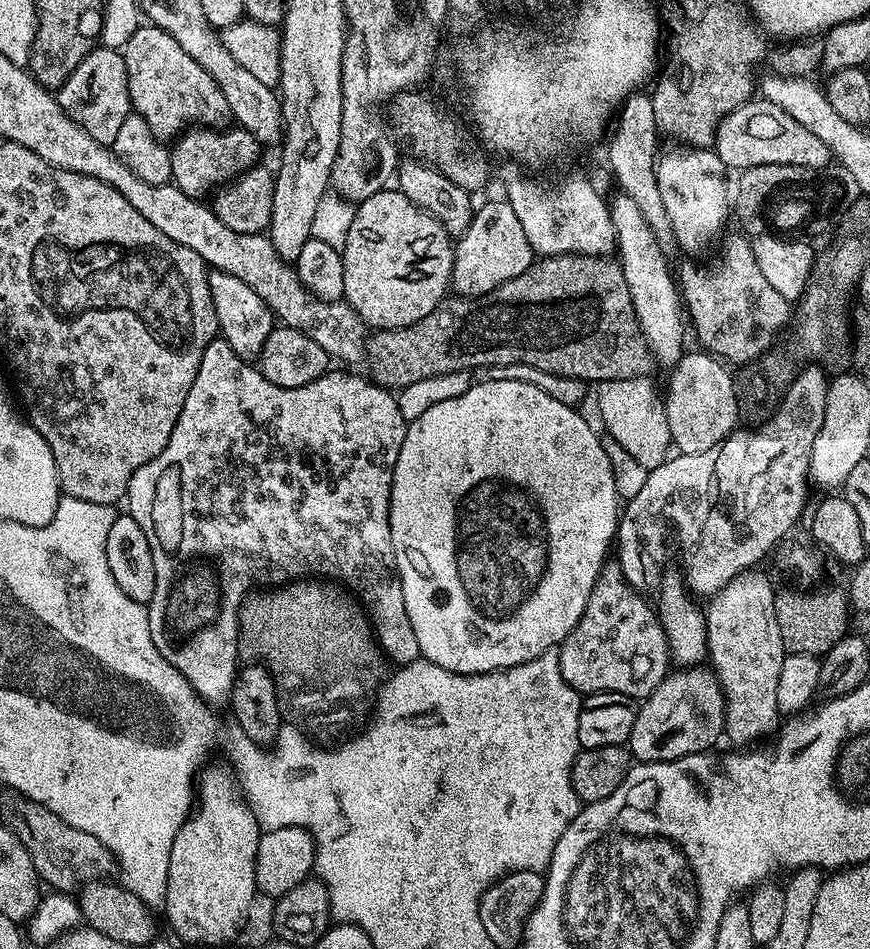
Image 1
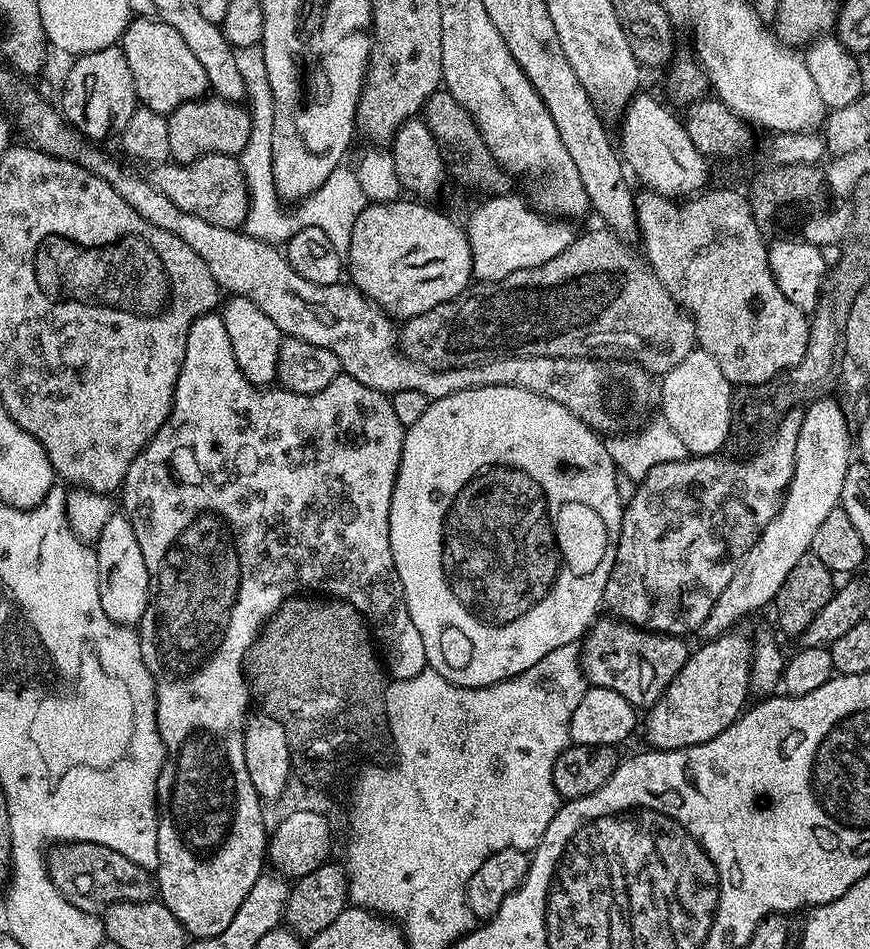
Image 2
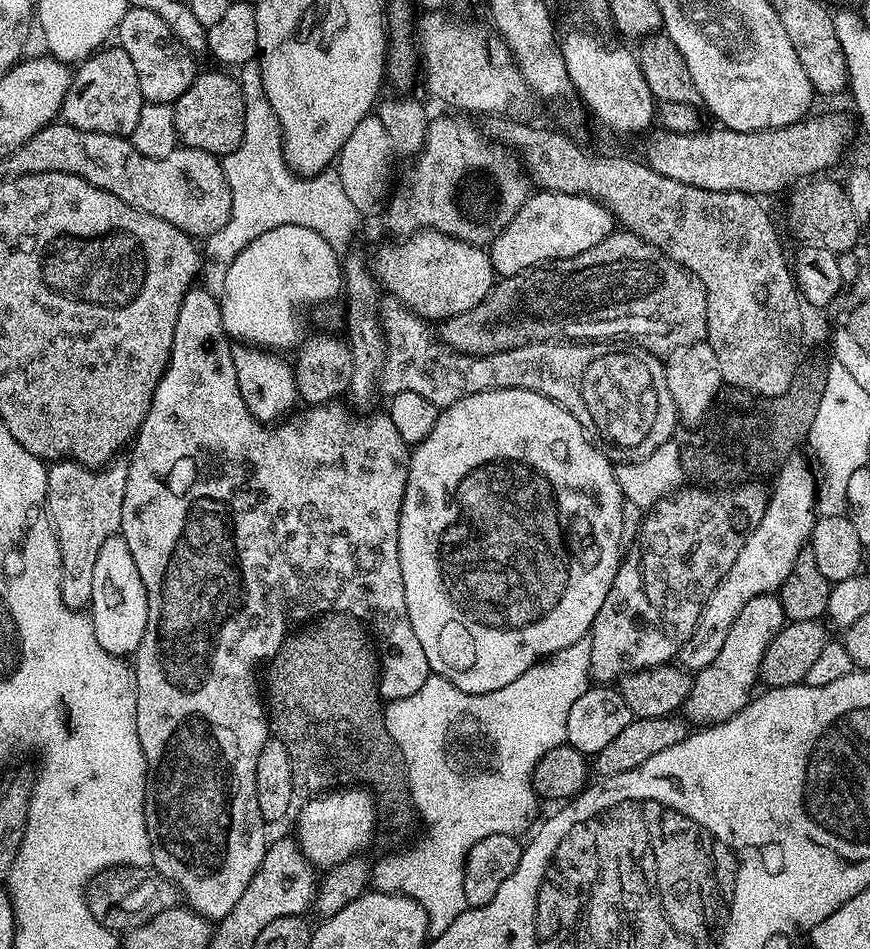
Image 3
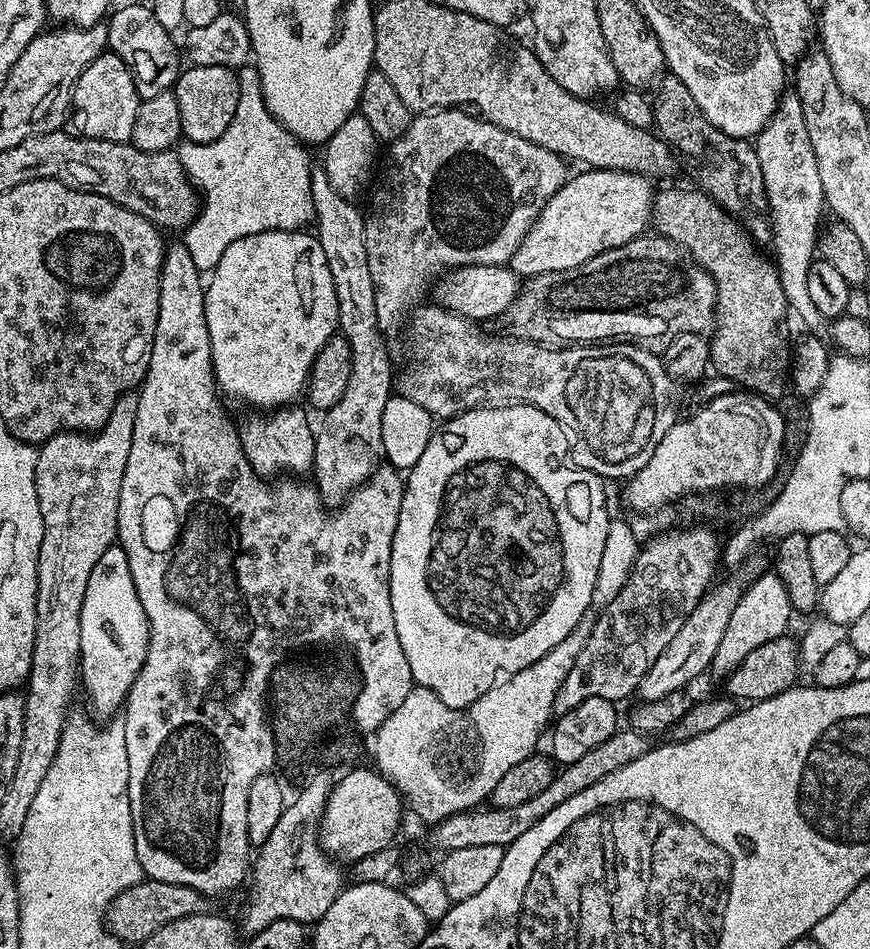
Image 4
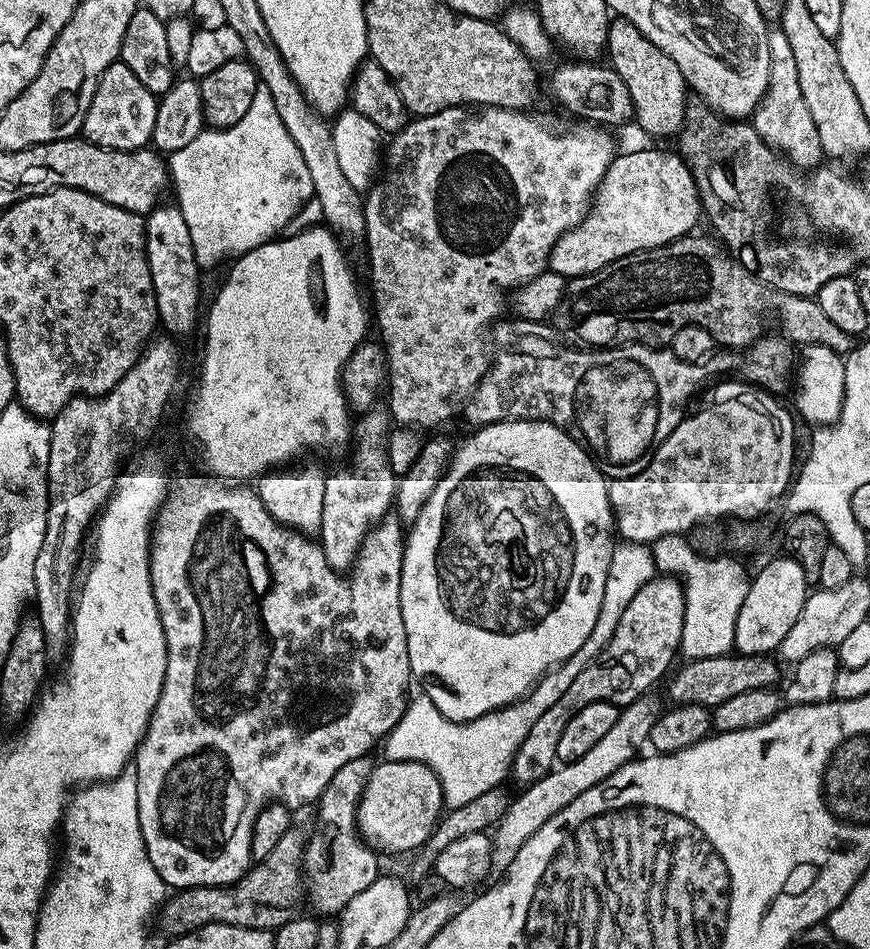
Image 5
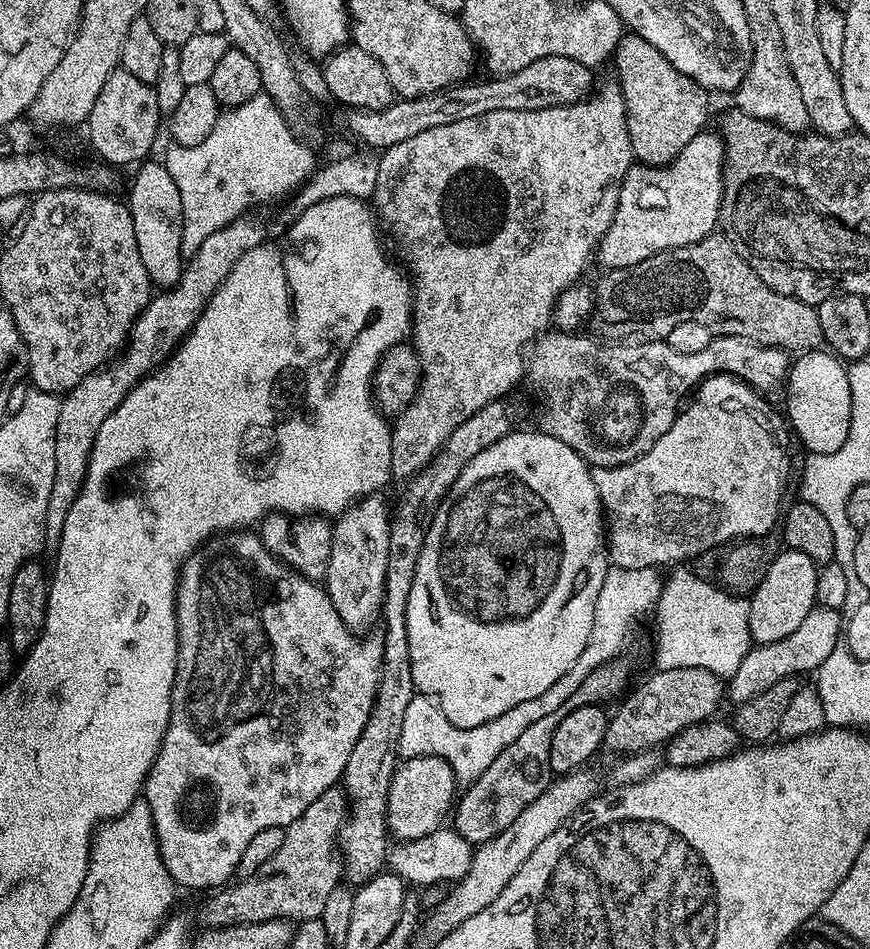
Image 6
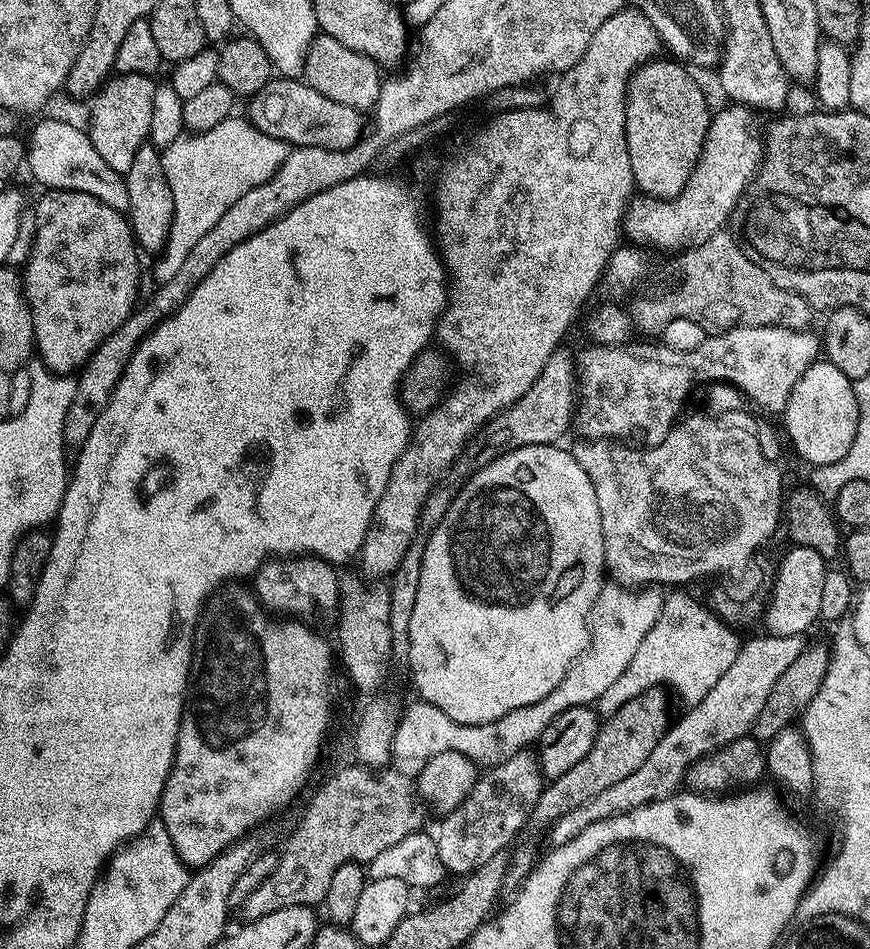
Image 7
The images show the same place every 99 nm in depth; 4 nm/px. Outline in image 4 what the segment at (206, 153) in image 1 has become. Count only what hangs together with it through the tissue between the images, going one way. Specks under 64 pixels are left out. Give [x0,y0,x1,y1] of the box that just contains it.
[174,64,242,143]

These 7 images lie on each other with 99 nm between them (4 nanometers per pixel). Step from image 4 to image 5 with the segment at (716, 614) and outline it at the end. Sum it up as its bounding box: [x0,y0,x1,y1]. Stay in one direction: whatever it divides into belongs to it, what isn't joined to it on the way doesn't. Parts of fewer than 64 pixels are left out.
[492,694,662,870]

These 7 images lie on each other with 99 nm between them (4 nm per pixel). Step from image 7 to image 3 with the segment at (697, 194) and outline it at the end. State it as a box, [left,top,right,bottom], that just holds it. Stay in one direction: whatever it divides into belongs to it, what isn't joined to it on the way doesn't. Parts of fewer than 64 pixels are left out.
[490,190,614,278]

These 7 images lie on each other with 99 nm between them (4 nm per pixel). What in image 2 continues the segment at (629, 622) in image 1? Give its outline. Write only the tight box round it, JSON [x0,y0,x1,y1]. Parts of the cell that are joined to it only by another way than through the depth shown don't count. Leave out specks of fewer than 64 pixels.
[580,618,690,710]

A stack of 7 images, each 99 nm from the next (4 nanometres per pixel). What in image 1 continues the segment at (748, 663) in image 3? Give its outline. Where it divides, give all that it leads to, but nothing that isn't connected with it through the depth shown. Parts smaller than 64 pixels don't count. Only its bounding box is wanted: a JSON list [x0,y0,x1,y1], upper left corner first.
[627,666,724,763]

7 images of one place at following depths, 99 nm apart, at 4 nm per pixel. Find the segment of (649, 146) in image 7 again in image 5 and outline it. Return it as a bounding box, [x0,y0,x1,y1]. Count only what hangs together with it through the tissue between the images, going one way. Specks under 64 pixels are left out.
[606,18,690,137]

